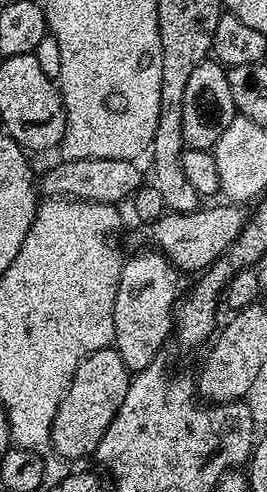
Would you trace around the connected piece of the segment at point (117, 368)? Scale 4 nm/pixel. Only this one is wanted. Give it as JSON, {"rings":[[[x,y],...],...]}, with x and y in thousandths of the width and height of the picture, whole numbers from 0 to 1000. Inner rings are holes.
{"rings":[[[427,703],[300,732],[199,850],[191,915],[210,929],[240,927],[251,935],[352,929],[378,890],[393,890],[393,874],[408,874],[408,858],[423,858],[438,833],[453,833],[453,817],[468,817],[468,793],[483,793],[494,762]]]}

